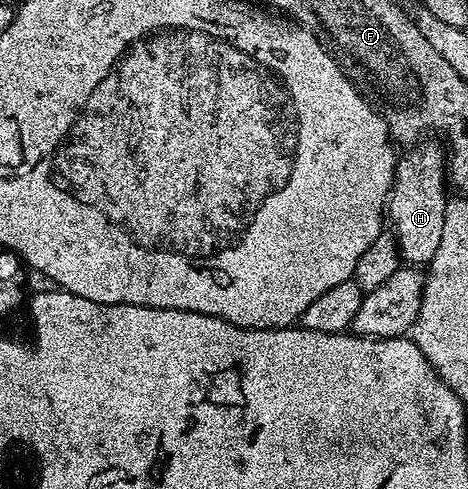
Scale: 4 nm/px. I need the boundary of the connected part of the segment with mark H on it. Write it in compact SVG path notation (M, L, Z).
M421 140L410 145L406 149L409 151L398 157L387 203L387 222L393 225L391 233L397 239L401 261L417 268L430 262L439 248L447 201L447 150L440 141L429 141Z

